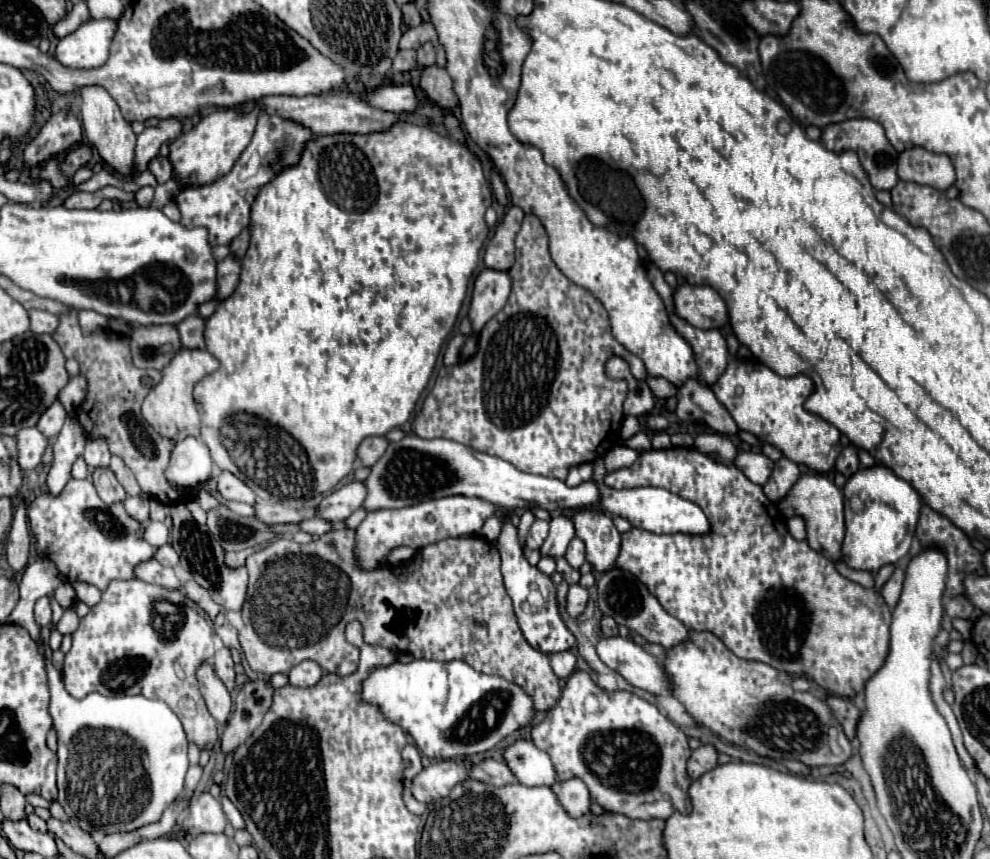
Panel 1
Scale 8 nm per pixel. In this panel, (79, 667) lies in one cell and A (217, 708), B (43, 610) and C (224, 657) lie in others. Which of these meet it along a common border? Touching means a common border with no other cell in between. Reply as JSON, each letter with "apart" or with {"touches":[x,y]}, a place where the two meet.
{"A":{"touches":[203,696]},"B":"apart","C":{"touches":[214,653]}}

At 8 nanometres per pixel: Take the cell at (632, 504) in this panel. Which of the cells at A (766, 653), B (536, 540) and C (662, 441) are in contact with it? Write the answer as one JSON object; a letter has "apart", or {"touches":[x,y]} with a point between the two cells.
{"A":{"touches":[670,492]},"B":"apart","C":"apart"}

